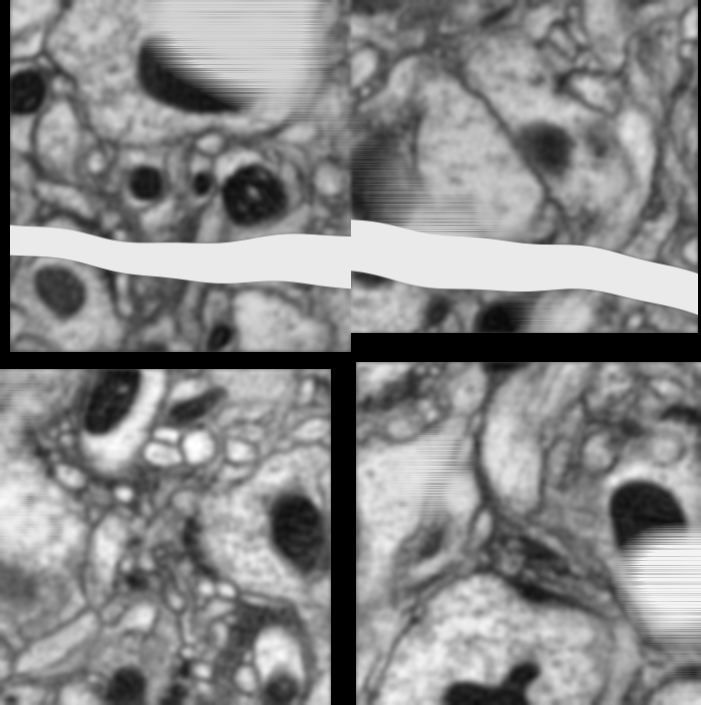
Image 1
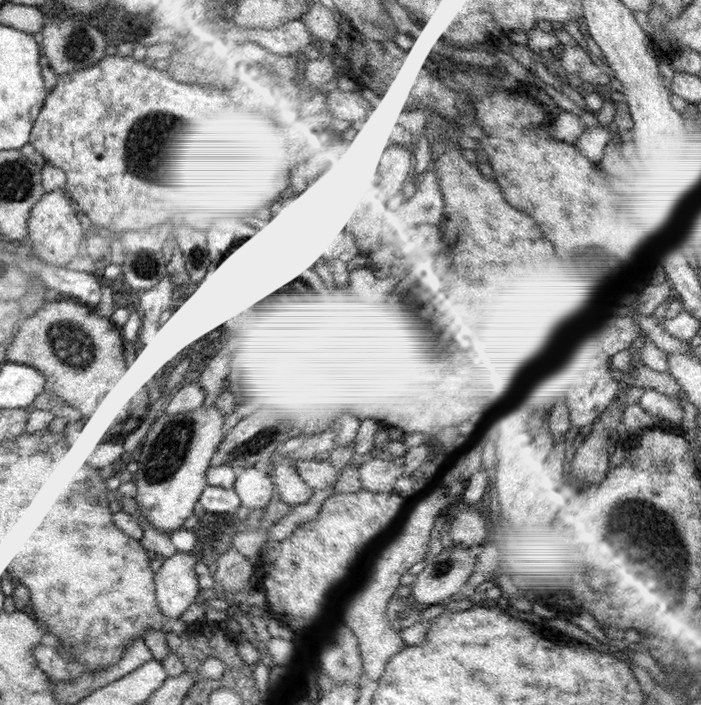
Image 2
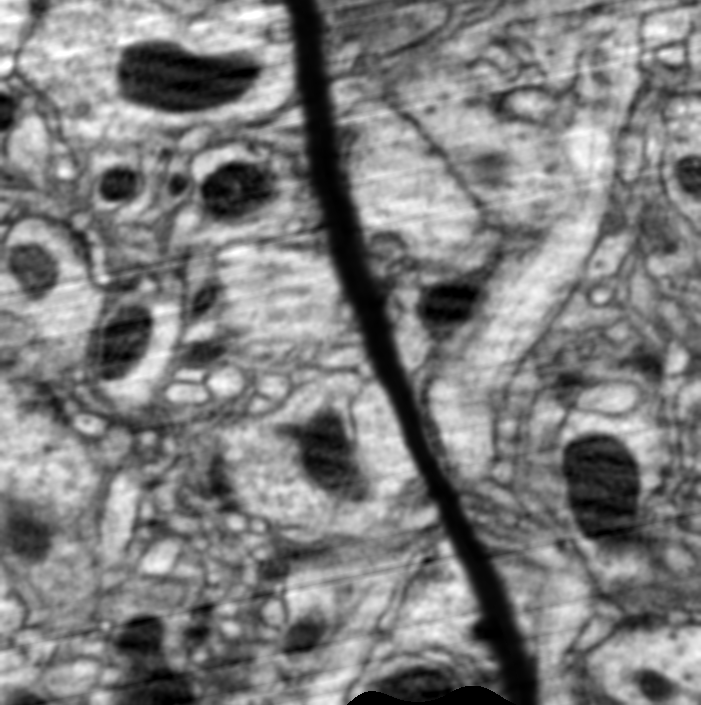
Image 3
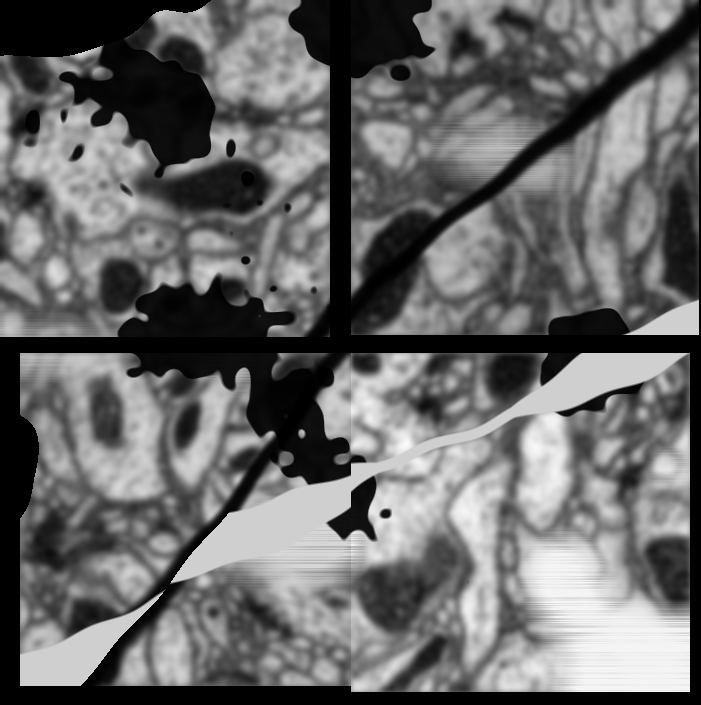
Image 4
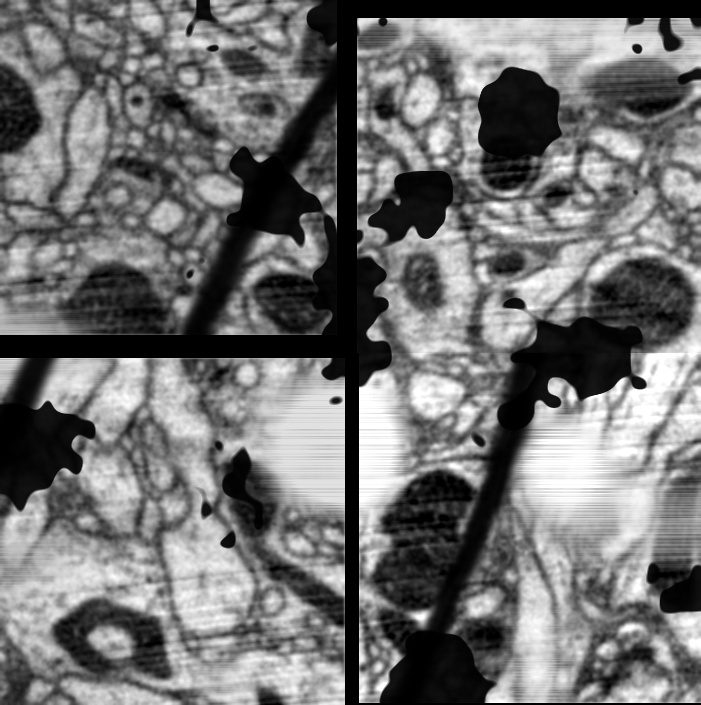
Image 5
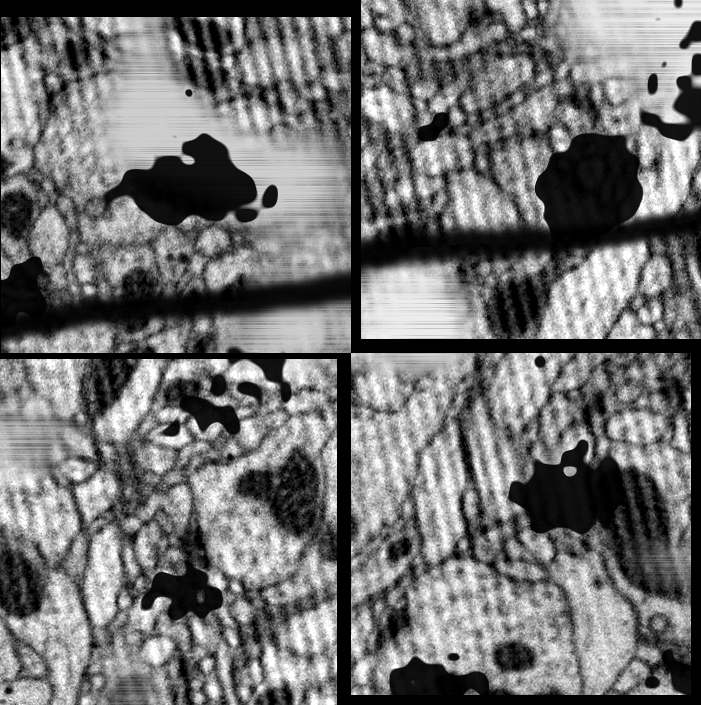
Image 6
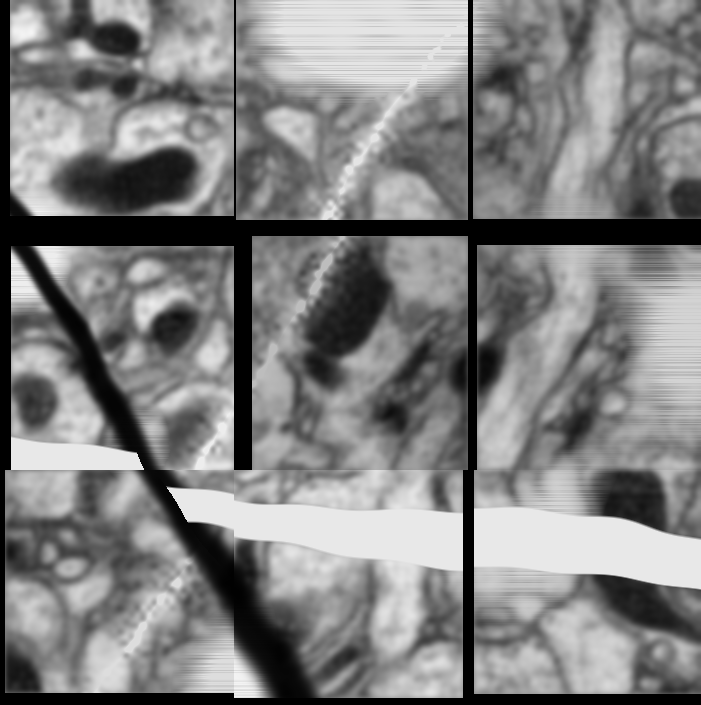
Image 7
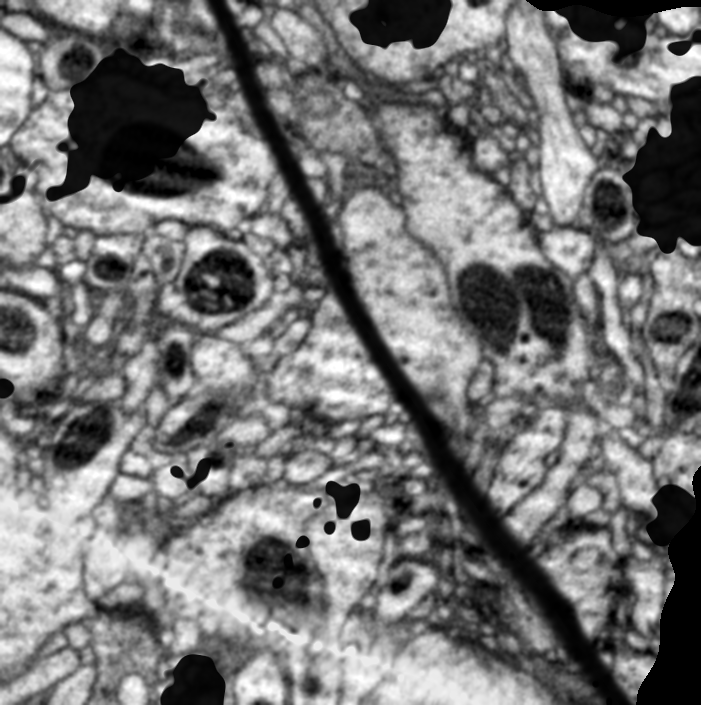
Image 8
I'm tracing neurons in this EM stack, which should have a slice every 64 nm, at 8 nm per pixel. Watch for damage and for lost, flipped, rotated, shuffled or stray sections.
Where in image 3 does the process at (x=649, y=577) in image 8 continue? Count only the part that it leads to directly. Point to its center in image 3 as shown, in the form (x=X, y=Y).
(x=691, y=396)

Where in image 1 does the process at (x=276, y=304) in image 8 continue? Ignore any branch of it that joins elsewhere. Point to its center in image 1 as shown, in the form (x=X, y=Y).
(x=290, y=227)

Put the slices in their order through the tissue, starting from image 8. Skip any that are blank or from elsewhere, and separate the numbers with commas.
8, 2, 1, 3, 6, 7, 4, 5

